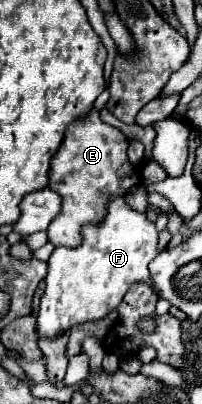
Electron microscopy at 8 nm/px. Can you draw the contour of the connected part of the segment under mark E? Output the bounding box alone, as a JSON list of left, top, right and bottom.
[47,110,141,248]

